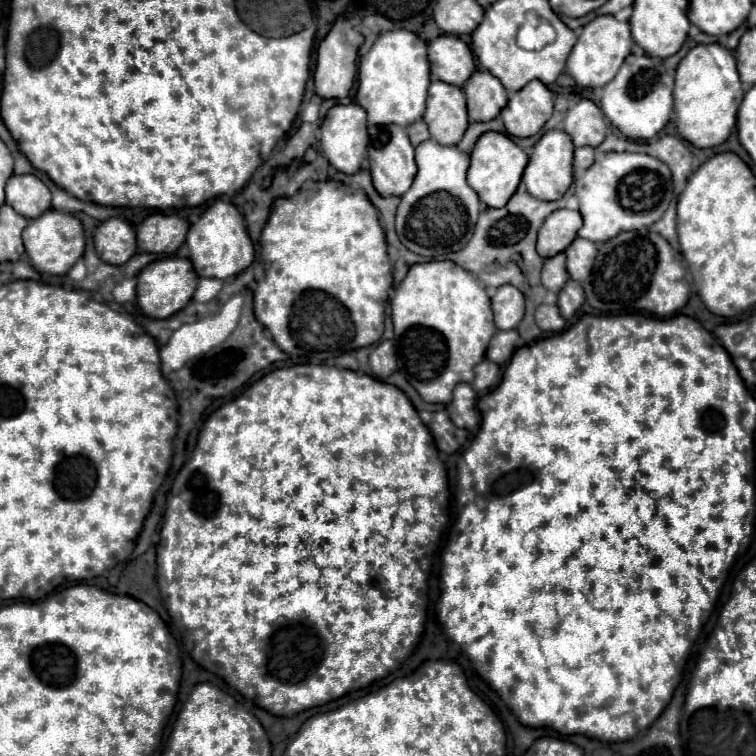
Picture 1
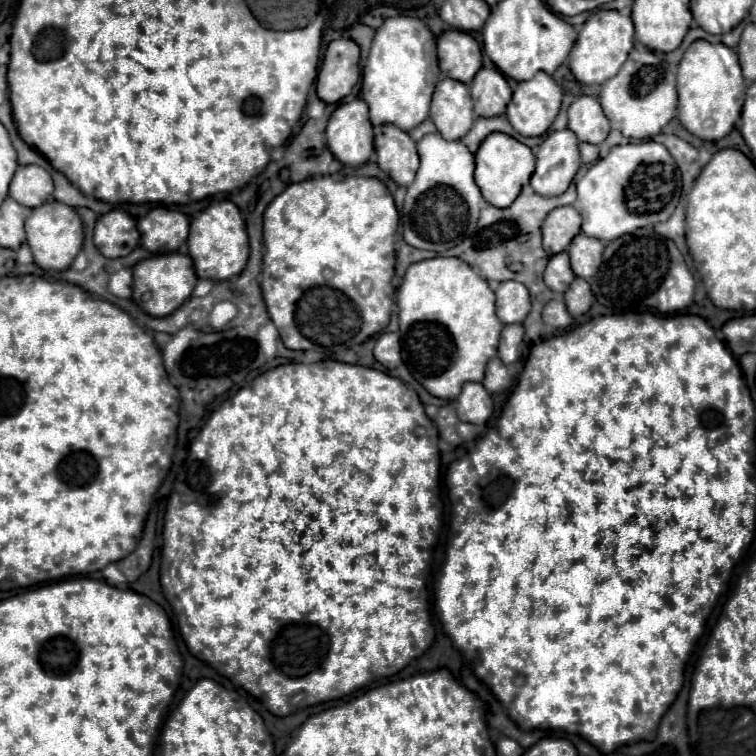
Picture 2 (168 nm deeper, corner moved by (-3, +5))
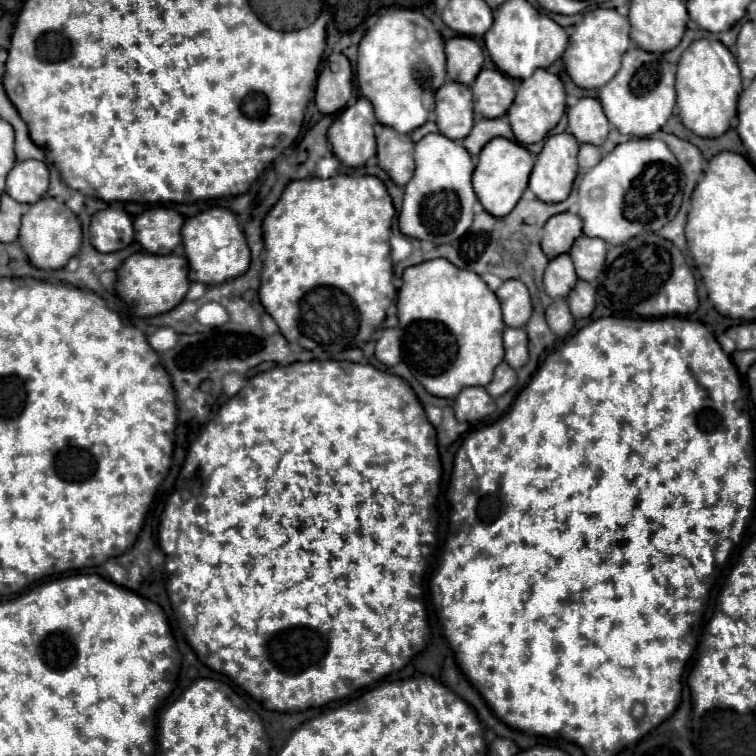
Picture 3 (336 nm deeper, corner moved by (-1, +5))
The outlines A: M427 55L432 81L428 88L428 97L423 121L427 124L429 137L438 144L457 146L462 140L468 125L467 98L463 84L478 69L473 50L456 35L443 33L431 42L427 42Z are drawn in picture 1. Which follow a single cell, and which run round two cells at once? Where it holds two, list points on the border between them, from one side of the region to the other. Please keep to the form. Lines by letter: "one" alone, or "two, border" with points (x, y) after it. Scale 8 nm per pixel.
A: two, border (432, 78), (441, 79), (462, 87)

